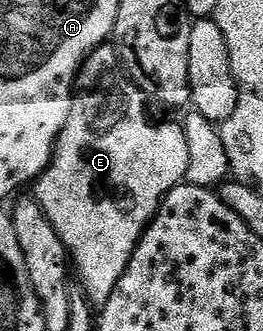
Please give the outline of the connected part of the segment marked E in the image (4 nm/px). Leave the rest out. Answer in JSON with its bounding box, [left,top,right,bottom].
[35,43,189,307]

